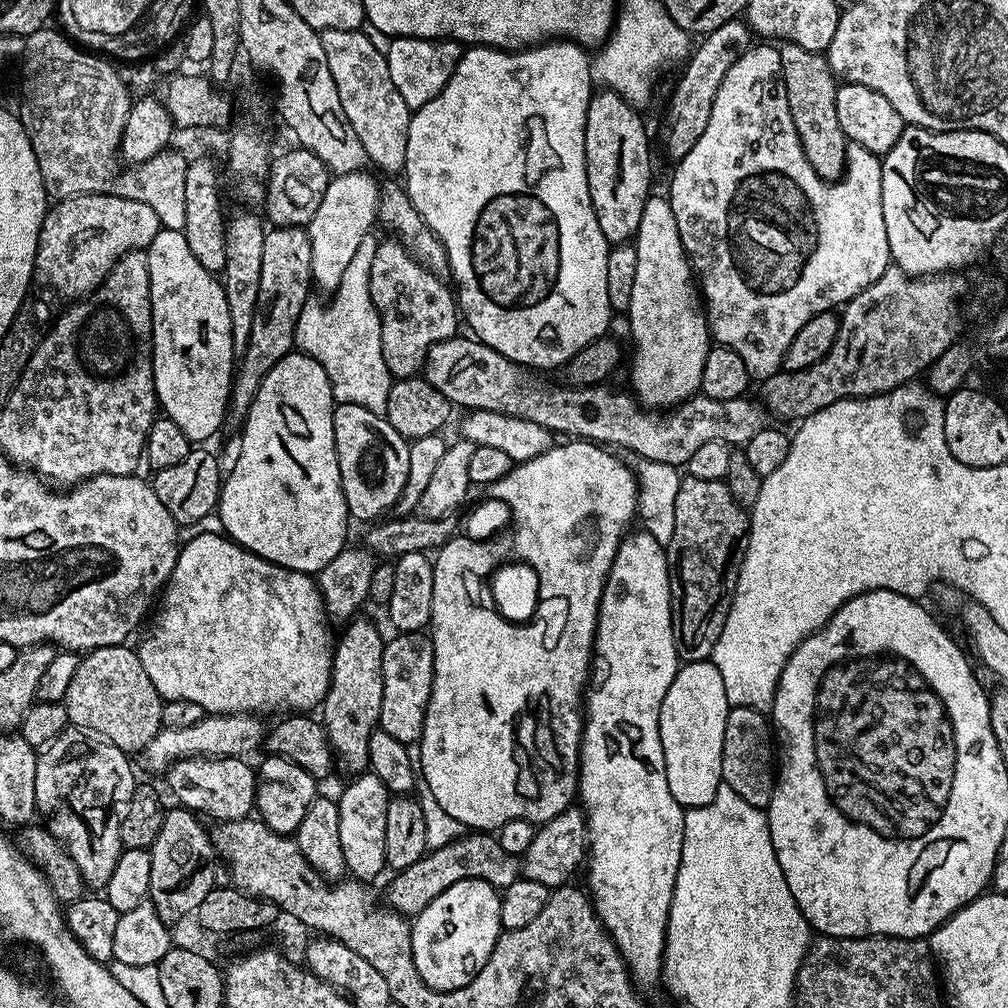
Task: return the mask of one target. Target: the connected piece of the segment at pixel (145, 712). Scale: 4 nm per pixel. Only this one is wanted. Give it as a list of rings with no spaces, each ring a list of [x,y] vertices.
[[[124,644],[93,648],[87,653],[74,670],[74,676],[70,678],[70,686],[62,703],[68,711],[69,721],[75,727],[83,728],[108,740],[129,754],[142,751],[162,729],[162,710],[165,701],[161,700],[158,690],[154,690],[154,682],[150,682],[150,674],[142,670],[139,651],[132,649],[131,652]]]

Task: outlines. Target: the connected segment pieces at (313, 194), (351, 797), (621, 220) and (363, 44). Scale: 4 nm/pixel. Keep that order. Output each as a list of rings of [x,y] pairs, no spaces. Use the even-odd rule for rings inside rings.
[[[292,146],[289,152],[273,159],[268,166],[268,187],[264,189],[263,215],[278,228],[303,228],[314,218],[330,179],[328,167],[310,150]],[[268,215],[268,216],[267,216]]]
[[[370,770],[357,775],[348,789],[338,796],[338,838],[342,838],[345,869],[361,882],[372,879],[386,868],[386,806],[390,799],[388,787]]]
[[[600,90],[593,95],[588,113],[586,114],[586,178],[588,179],[588,189],[590,190],[590,202],[594,206],[594,214],[598,218],[598,226],[602,234],[607,238],[609,245],[615,246],[631,241],[638,230],[638,222],[642,222],[642,210],[646,206],[648,197],[653,191],[652,188],[652,148],[648,145],[648,132],[644,129],[644,120],[639,116],[637,109],[631,104],[627,104],[617,92]]]
[[[323,30],[320,41],[322,50],[326,50],[326,66],[330,66],[334,86],[338,86],[342,110],[346,110],[350,126],[354,126],[354,134],[366,146],[369,161],[384,172],[403,173],[413,109],[402,102],[402,94],[390,79],[387,55],[378,51],[364,30]]]

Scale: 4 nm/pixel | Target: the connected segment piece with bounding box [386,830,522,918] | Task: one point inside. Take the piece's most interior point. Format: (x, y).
(477, 855)

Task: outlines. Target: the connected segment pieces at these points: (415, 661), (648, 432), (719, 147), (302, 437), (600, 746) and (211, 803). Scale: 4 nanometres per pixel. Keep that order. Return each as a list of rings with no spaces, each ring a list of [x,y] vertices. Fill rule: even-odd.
[[[423,631],[419,632],[401,632],[393,635],[393,640],[389,639],[384,645],[384,653],[382,654],[382,710],[380,711],[379,731],[390,734],[390,738],[398,738],[398,742],[410,744],[419,741],[422,734],[422,726],[426,718],[426,706],[430,702],[430,694],[432,693],[432,683],[436,675],[434,674],[434,646],[431,639]]]
[[[457,334],[452,336],[449,340],[438,342],[432,349],[428,351],[428,356],[424,359],[424,367],[422,369],[423,379],[430,382],[430,386],[434,386],[434,390],[441,392],[448,401],[453,404],[457,409],[464,408],[463,410],[490,410],[491,412],[500,412],[504,416],[518,416],[526,418],[530,422],[538,422],[543,428],[547,428],[553,434],[559,434],[564,438],[579,438],[582,440],[591,440],[601,446],[611,446],[613,449],[621,450],[625,448],[628,452],[637,452],[637,457],[640,460],[653,460],[654,462],[666,462],[667,464],[675,464],[677,466],[687,465],[688,459],[696,453],[705,442],[722,442],[729,446],[743,446],[750,442],[750,438],[754,438],[754,434],[758,434],[758,430],[769,427],[770,413],[767,408],[759,399],[751,400],[751,395],[745,394],[738,398],[710,398],[703,394],[692,396],[688,400],[683,400],[681,404],[677,404],[675,408],[667,410],[649,410],[643,407],[639,400],[631,391],[619,392],[616,388],[608,388],[612,386],[593,386],[590,388],[577,388],[575,386],[563,386],[559,388],[556,384],[543,384],[539,380],[535,371],[529,370],[525,365],[516,364],[512,360],[507,360],[502,354],[498,354],[498,350],[494,350],[490,346],[486,346],[481,340],[473,338],[471,335],[463,336]]]
[[[760,42],[741,52],[739,58],[726,70],[726,78],[722,78],[722,86],[718,86],[718,96],[714,98],[714,110],[710,110],[710,122],[706,122],[706,130],[702,130],[702,138],[694,142],[694,150],[686,154],[676,165],[676,173],[672,176],[672,185],[666,191],[666,198],[674,210],[674,222],[678,222],[678,234],[682,238],[684,253],[692,266],[699,291],[702,293],[703,307],[708,318],[708,330],[711,339],[717,345],[734,350],[742,362],[746,362],[749,377],[753,381],[763,382],[774,373],[781,371],[784,355],[794,342],[794,334],[823,312],[831,312],[854,299],[866,286],[878,282],[882,274],[890,267],[892,255],[890,242],[886,238],[886,218],[882,214],[882,160],[870,150],[849,143],[848,164],[844,167],[844,175],[835,182],[823,180],[810,166],[806,154],[800,145],[798,134],[794,130],[794,122],[790,118],[790,106],[786,102],[784,79],[780,76],[780,50],[768,42]]]
[[[296,350],[266,374],[240,436],[240,457],[220,485],[218,515],[223,531],[246,551],[295,572],[318,574],[344,547],[350,517],[342,494],[332,421],[332,383],[314,358]]]
[[[643,530],[629,531],[624,539],[620,541],[618,546],[618,554],[612,563],[612,569],[608,575],[608,581],[604,587],[604,593],[600,599],[600,613],[596,619],[596,643],[594,645],[594,655],[592,658],[592,666],[590,669],[590,683],[586,688],[586,699],[582,705],[583,711],[586,713],[584,718],[584,735],[580,741],[580,782],[578,785],[578,800],[582,805],[588,817],[588,850],[586,853],[586,872],[588,868],[588,884],[586,883],[587,891],[590,893],[592,905],[596,907],[596,917],[604,923],[604,928],[608,931],[608,935],[612,937],[612,941],[616,943],[616,948],[620,951],[620,956],[628,966],[628,971],[635,983],[652,984],[661,979],[662,969],[664,967],[664,943],[666,942],[666,934],[668,933],[668,915],[670,914],[670,902],[674,894],[674,886],[678,878],[678,866],[682,858],[682,842],[684,841],[684,813],[685,809],[680,807],[678,802],[674,802],[674,794],[670,794],[670,782],[666,782],[666,762],[662,754],[662,742],[660,741],[660,707],[662,706],[662,698],[666,698],[666,690],[670,690],[670,682],[674,682],[676,671],[680,669],[682,663],[679,656],[676,655],[676,643],[674,642],[674,634],[672,633],[672,595],[670,594],[670,578],[668,577],[669,570],[668,552],[665,545],[659,544],[654,537]]]
[[[188,756],[168,768],[168,788],[180,799],[177,801],[183,807],[205,817],[213,816],[213,821],[242,820],[253,811],[258,783],[253,765],[251,768],[247,762],[247,759],[238,756]]]

